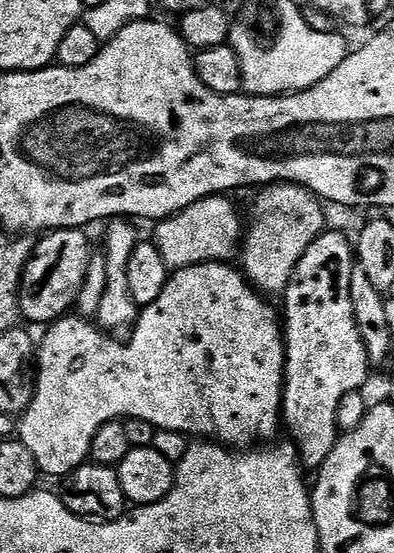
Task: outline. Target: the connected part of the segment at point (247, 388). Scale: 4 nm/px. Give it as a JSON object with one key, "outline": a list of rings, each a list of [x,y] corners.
{"outline":[[[204,262],[196,266],[177,269],[169,277],[166,288],[162,288],[162,296],[154,300],[154,304],[143,307],[134,323],[132,335],[121,350],[104,350],[105,331],[95,321],[83,316],[65,316],[56,319],[47,327],[44,334],[44,454],[36,454],[36,464],[41,475],[49,474],[57,480],[63,479],[82,465],[90,455],[90,444],[94,440],[94,432],[102,428],[102,424],[126,418],[146,420],[157,431],[173,430],[176,434],[196,434],[200,440],[215,440],[229,448],[248,448],[261,440],[272,440],[277,437],[276,429],[282,426],[282,403],[284,401],[284,331],[278,310],[267,306],[265,299],[254,289],[251,282],[239,269],[224,262]]]}

